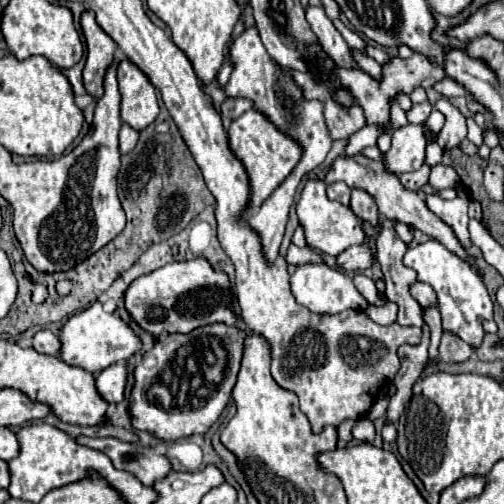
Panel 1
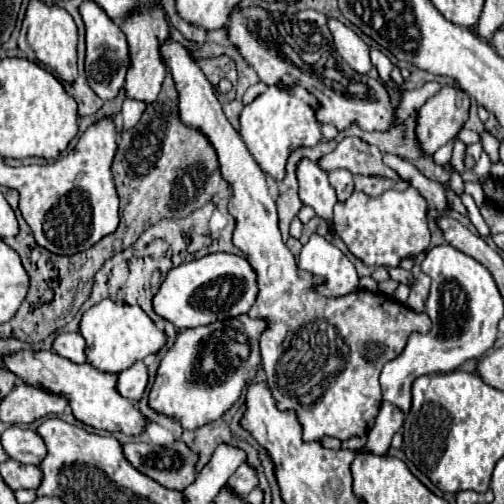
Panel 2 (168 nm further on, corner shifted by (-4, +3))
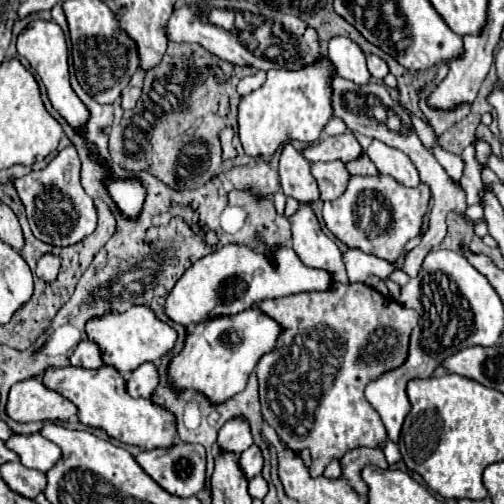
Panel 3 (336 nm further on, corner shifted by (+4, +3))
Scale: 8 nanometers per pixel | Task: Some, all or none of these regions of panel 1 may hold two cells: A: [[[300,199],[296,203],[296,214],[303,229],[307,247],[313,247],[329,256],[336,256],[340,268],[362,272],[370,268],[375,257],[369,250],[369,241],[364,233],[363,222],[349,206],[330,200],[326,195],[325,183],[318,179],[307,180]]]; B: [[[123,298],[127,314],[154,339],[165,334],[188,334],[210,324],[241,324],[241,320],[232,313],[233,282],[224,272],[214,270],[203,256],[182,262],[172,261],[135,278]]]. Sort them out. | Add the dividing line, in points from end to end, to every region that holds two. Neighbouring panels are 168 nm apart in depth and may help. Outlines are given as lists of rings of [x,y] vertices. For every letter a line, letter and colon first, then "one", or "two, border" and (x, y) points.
A: two, border (367, 240), (359, 244), (350, 245), (336, 256)
B: one

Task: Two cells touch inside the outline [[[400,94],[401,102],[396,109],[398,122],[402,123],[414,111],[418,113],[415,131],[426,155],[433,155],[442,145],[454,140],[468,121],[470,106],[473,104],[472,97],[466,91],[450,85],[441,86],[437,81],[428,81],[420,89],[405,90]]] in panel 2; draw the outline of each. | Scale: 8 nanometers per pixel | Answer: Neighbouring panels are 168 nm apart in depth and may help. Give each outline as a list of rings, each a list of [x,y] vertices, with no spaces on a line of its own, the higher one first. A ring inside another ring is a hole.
[[[428,81],[424,83],[420,89],[413,89],[409,91],[402,91],[401,102],[397,106],[396,114],[398,114],[398,122],[402,123],[403,120],[409,117],[414,111],[417,112],[425,101],[430,97],[436,95],[441,89],[441,84],[437,81]]]
[[[441,86],[440,91],[424,102],[417,111],[418,141],[426,155],[454,140],[468,121],[473,99],[461,88]]]

